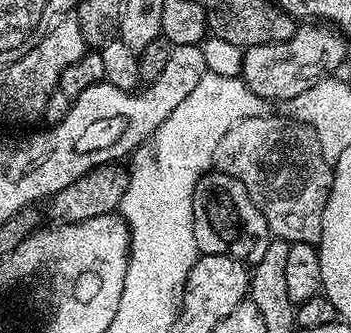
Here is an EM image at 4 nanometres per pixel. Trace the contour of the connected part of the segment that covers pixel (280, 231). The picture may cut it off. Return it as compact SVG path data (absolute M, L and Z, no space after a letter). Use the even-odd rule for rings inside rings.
M267 113L234 124L226 133L226 137L218 141L214 167L226 175L233 175L243 185L256 208L266 217L268 230L275 238L284 239L288 244L316 245L322 237L322 213L326 209L326 201L332 188L334 167L319 148L314 129L283 114L280 115Z

